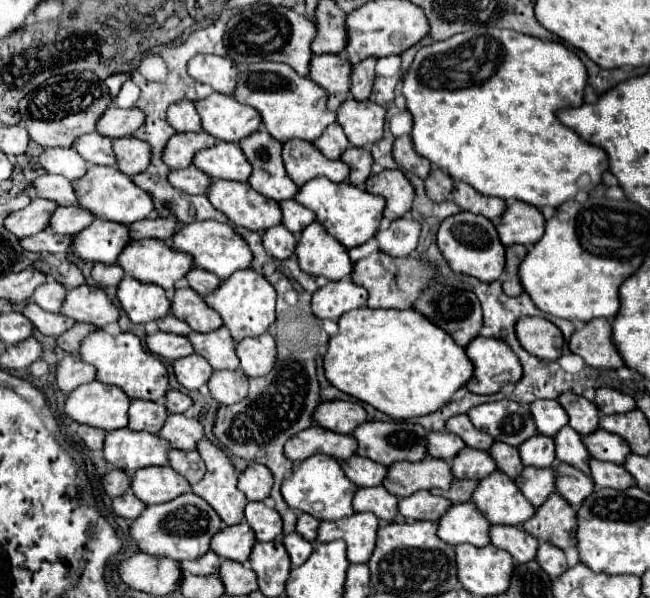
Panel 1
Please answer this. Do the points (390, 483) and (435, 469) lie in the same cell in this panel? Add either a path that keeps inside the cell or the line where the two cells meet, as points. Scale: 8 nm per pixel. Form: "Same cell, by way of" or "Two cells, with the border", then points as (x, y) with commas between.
Same cell, by way of (412, 476)

